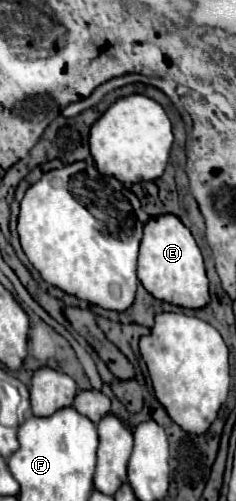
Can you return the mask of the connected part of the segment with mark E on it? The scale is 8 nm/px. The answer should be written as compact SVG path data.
M173 214L155 216L145 222L137 276L145 290L157 300L165 300L181 308L203 308L209 302L209 280L201 250L191 232Z

